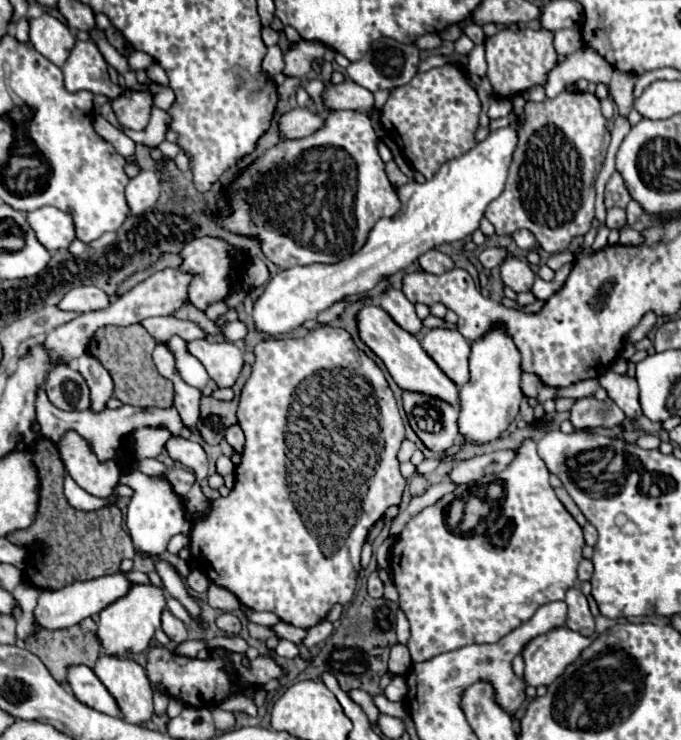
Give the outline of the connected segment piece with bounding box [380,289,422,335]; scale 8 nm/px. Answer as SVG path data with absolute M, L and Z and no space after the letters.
M386 289L380 297L380 307L388 311L388 315L406 331L416 335L422 329L422 321L418 319L414 305L406 299L400 289Z

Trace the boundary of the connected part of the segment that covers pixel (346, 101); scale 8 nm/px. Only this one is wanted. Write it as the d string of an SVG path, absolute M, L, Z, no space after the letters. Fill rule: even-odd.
M346 79L340 85L326 87L326 91L322 93L322 99L332 111L352 109L352 111L370 113L374 109L374 95L368 89L354 83L352 79Z

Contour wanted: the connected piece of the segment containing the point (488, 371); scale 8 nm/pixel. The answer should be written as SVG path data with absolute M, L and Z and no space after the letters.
M492 329L480 341L472 343L470 353L470 381L460 389L458 403L458 435L474 445L496 441L502 431L516 419L522 401L520 389L520 353L504 329Z

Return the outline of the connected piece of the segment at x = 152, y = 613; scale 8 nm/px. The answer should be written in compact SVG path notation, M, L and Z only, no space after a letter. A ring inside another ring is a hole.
M134 583L132 591L126 597L114 601L100 613L96 639L102 645L102 653L112 657L126 657L132 653L146 651L150 639L154 637L154 631L160 627L160 615L164 607L166 607L166 597L162 587Z

